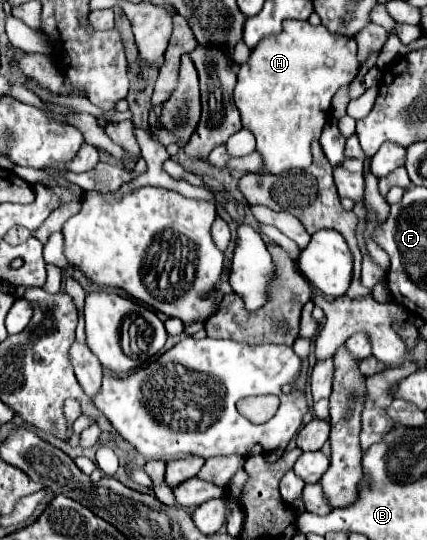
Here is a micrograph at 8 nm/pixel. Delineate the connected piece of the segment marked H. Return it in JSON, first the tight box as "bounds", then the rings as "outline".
{"bounds":[233,21,357,175],"outline":[[[285,21],[283,33],[279,33],[279,37],[267,37],[267,41],[261,41],[251,51],[249,61],[239,67],[233,99],[241,111],[243,127],[249,129],[257,139],[257,151],[263,155],[269,173],[277,175],[285,169],[305,169],[311,165],[311,143],[323,133],[327,123],[325,113],[331,111],[331,99],[339,87],[349,85],[355,79],[357,71],[357,41],[337,37],[323,25],[313,27],[309,21]]]}

